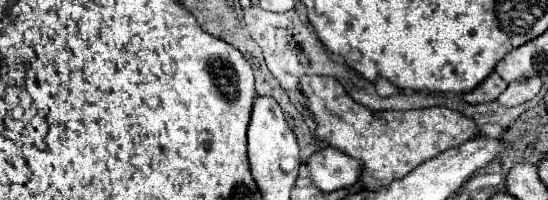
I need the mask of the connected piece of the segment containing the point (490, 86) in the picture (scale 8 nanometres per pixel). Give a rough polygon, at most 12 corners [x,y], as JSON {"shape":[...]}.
{"shape":[[493,72],[475,90],[463,94],[469,104],[491,102],[507,82]]}

